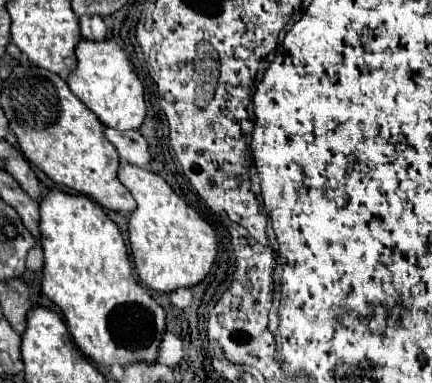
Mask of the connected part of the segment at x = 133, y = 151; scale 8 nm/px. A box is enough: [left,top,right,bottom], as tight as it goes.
[104,128,150,166]

